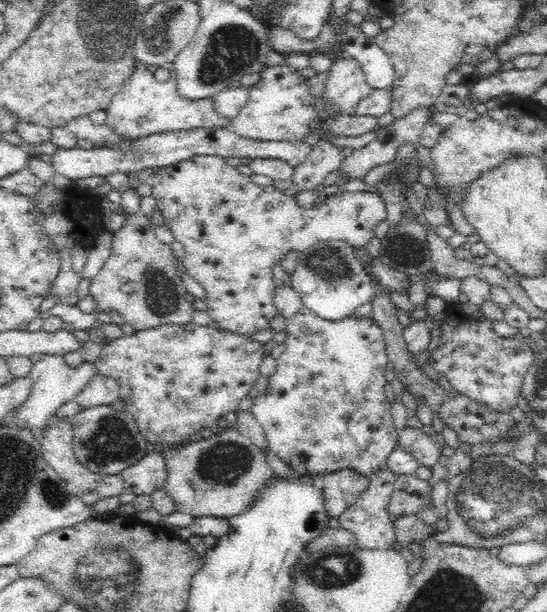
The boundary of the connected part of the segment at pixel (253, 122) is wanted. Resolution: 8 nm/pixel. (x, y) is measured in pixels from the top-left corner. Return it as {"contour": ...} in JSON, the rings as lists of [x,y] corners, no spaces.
{"contour":[[[281,63],[279,65],[265,66],[260,72],[260,80],[249,88],[248,102],[240,112],[231,118],[230,129],[242,138],[259,141],[298,141],[308,133],[310,124],[316,120],[318,112],[314,107],[314,98],[310,95],[308,79],[302,77],[298,70]]]}

